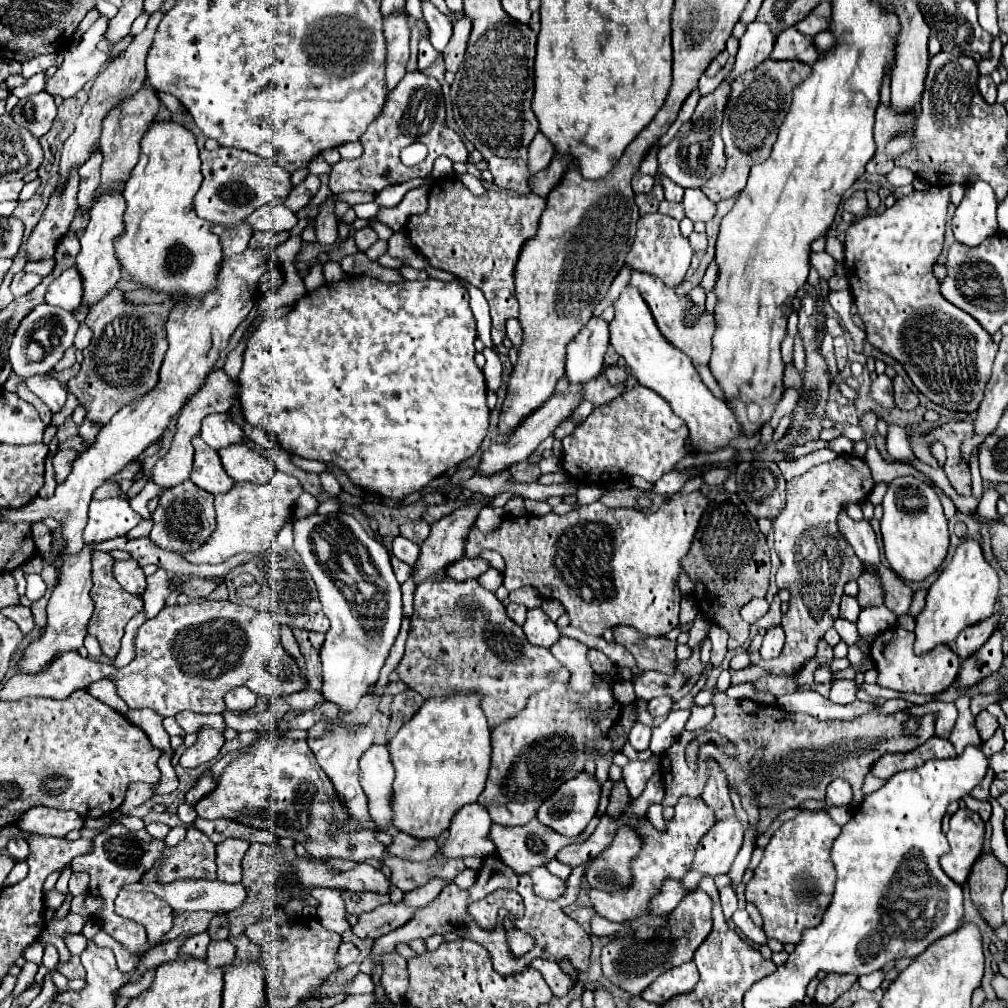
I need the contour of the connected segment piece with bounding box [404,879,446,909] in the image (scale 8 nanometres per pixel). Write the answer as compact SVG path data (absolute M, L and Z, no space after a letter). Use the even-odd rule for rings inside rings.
M434 879L434 881L430 881L430 883L426 883L424 887L418 887L418 889L410 891L410 893L404 893L404 903L406 903L408 907L414 907L414 909L426 907L426 905L442 891L444 885L446 885L446 881Z

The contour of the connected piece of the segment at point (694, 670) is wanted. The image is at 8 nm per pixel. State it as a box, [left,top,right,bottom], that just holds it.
[678,647,712,675]

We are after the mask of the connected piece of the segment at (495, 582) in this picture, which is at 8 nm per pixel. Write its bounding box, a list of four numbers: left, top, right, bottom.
[478,568,503,591]

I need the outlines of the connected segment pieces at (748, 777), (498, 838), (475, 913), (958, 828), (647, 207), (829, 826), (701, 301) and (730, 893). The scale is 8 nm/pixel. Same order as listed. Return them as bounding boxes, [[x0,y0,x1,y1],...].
[[706,691,936,837],[490,817,600,875],[470,889,524,929],[940,807,986,885],[636,175,664,215],[746,811,840,943],[684,285,706,326],[720,885,736,919]]

